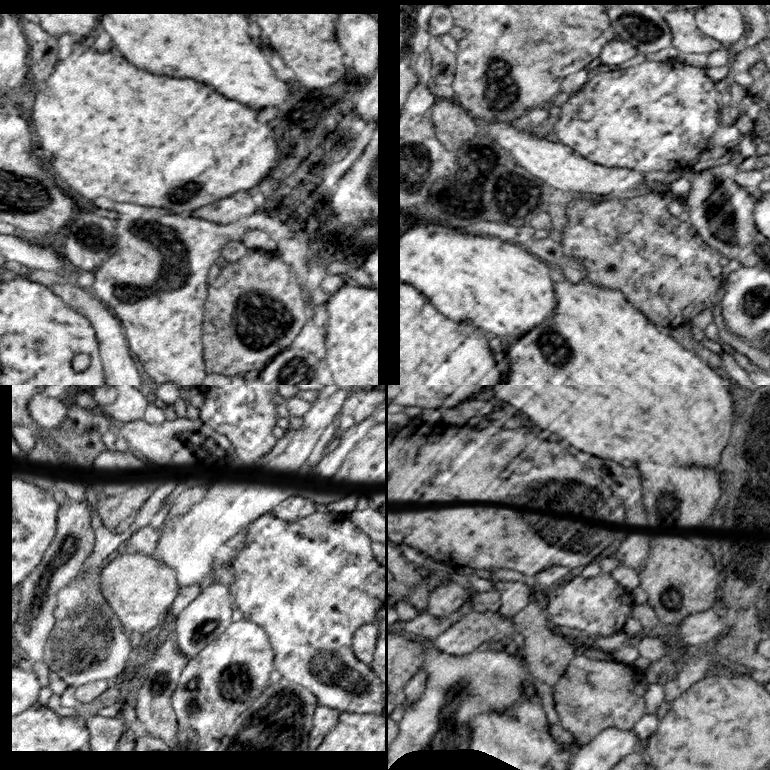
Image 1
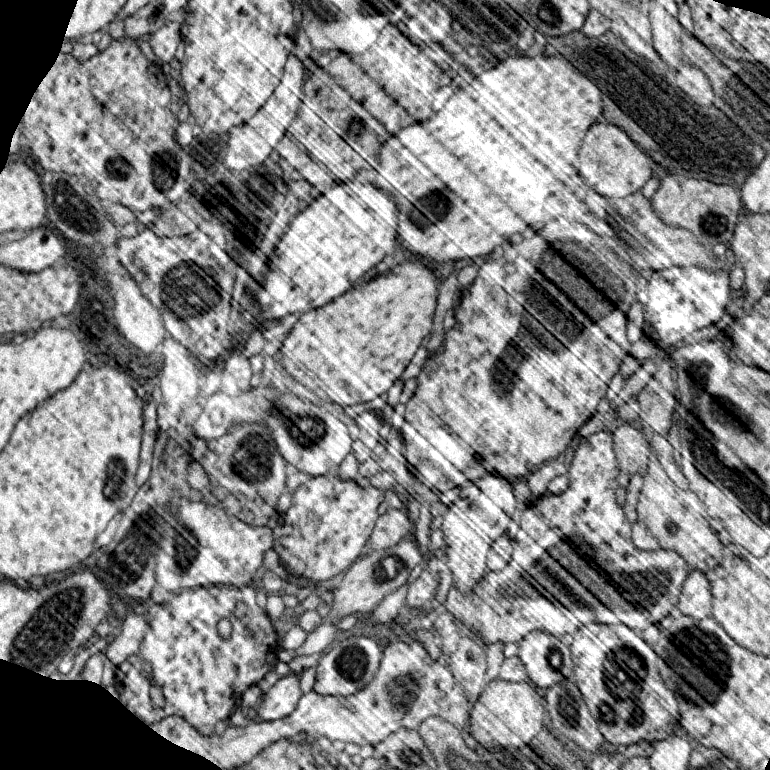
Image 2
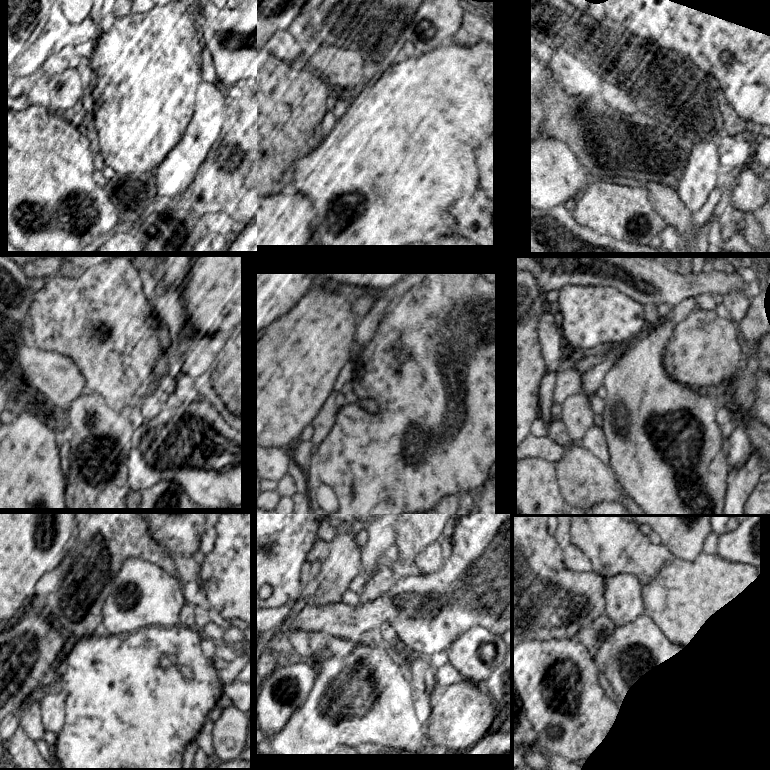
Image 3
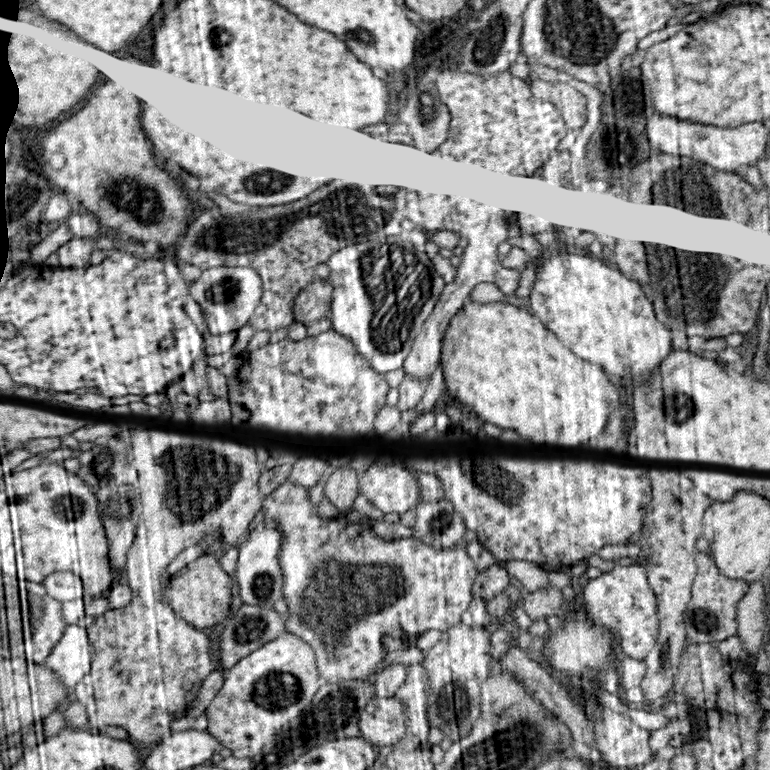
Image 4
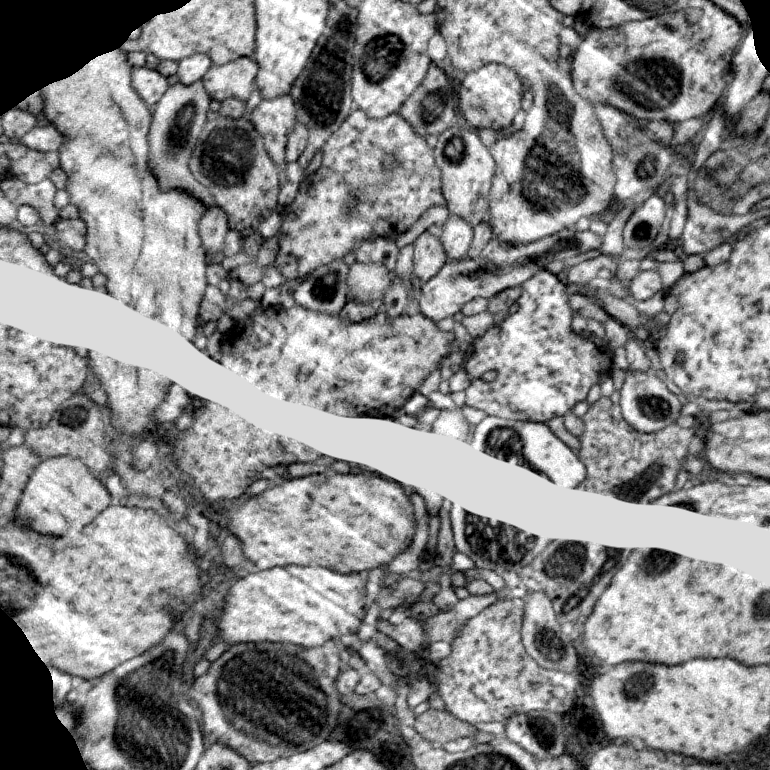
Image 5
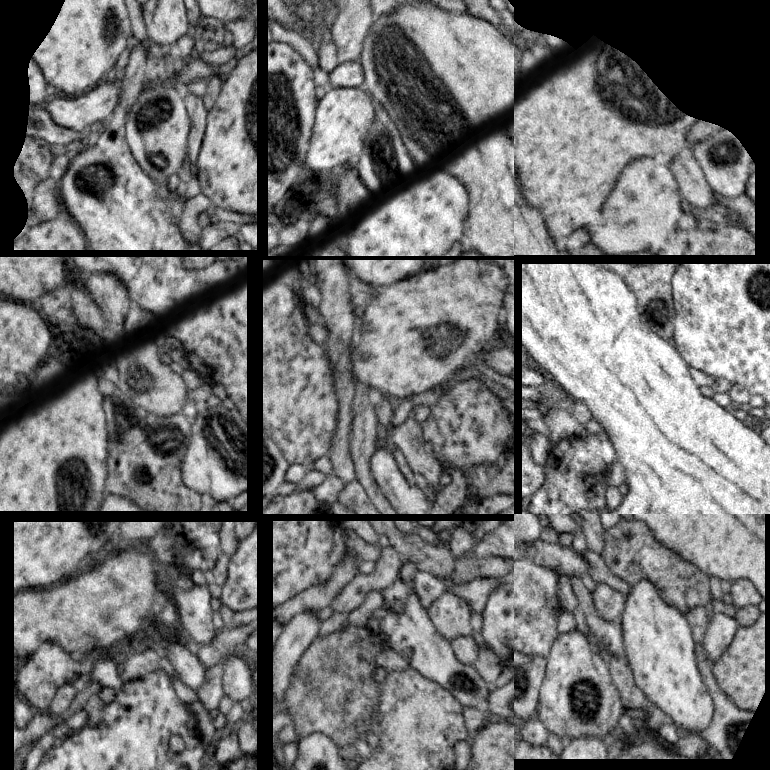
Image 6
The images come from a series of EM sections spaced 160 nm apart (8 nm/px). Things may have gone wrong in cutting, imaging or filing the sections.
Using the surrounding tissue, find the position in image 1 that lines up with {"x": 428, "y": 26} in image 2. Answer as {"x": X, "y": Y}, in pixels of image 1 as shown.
{"x": 743, "y": 294}

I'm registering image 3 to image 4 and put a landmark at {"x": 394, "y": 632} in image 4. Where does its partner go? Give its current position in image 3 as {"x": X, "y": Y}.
{"x": 545, "y": 549}

